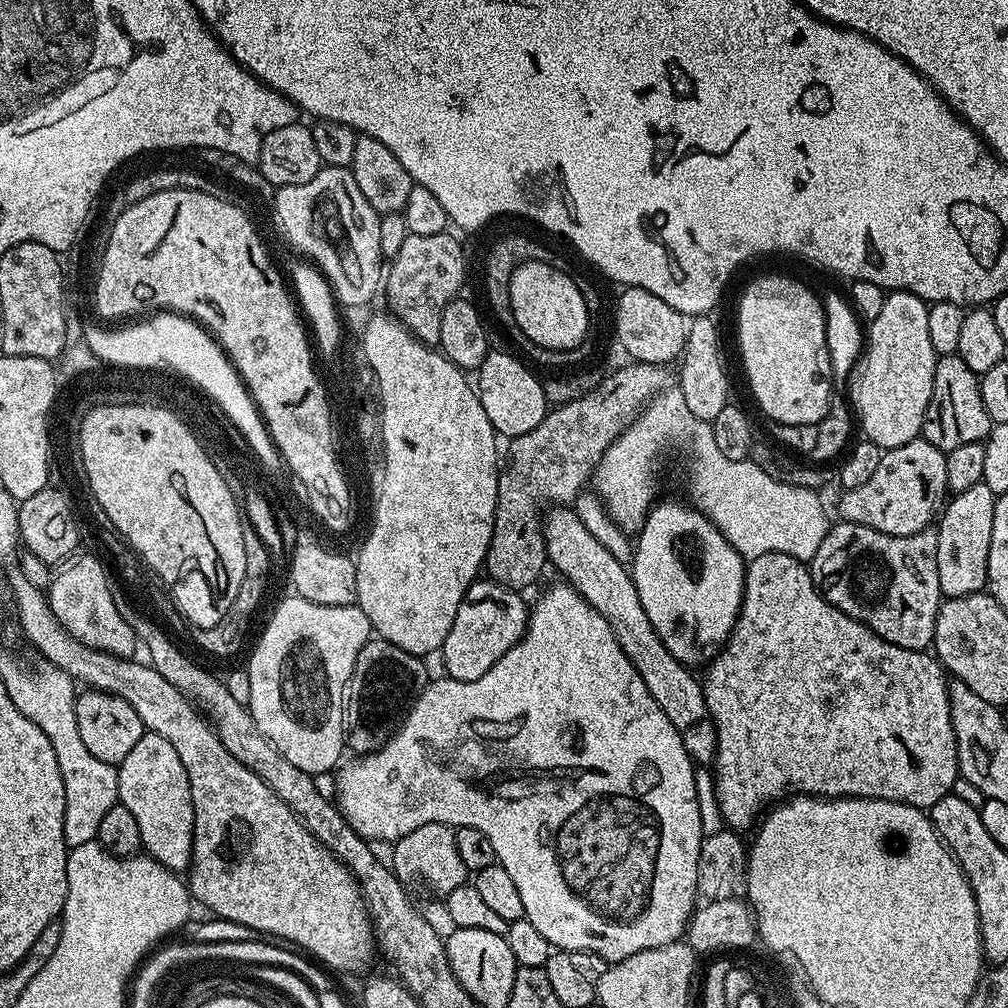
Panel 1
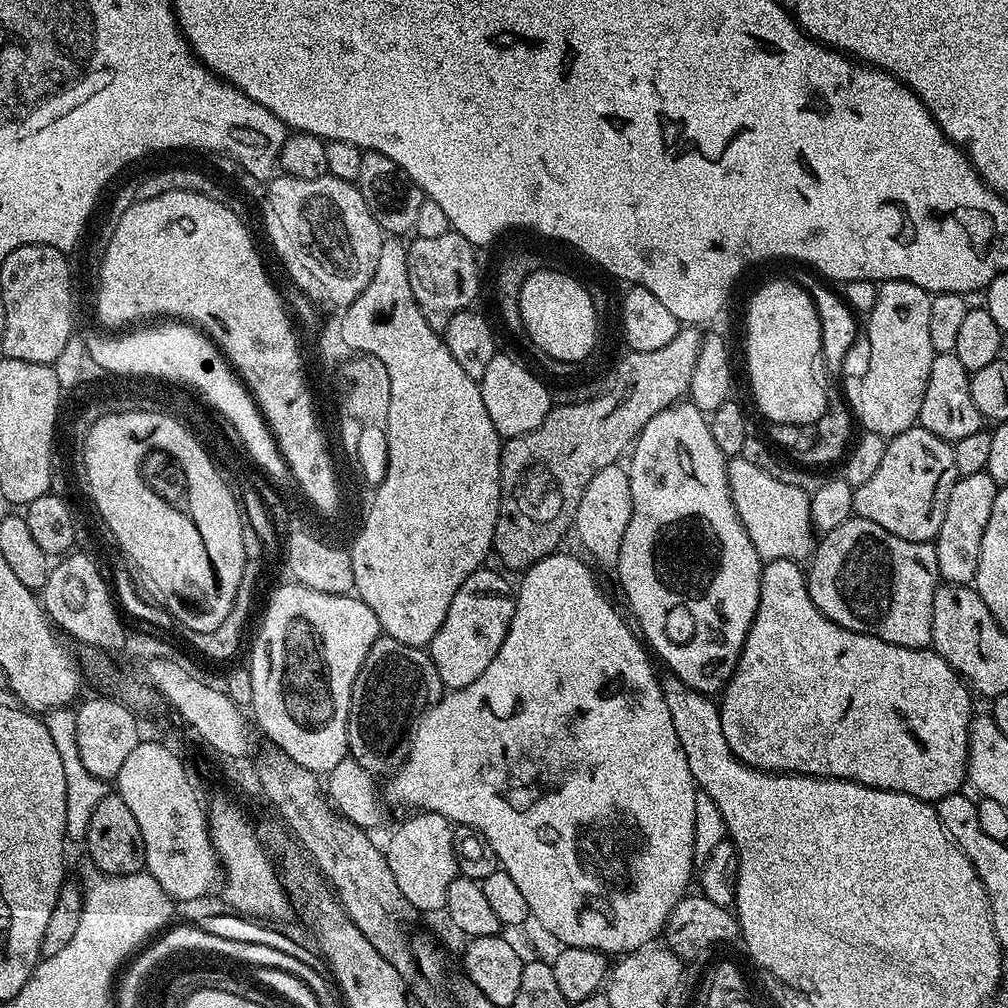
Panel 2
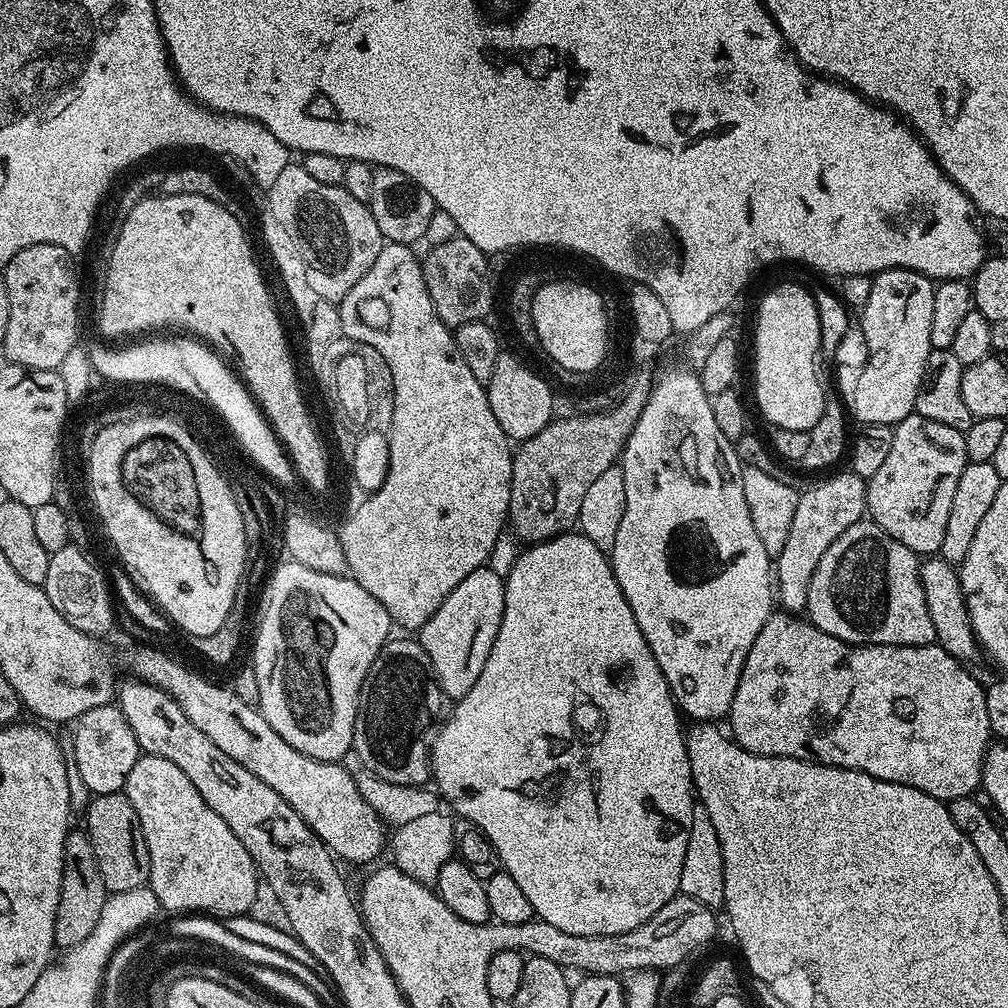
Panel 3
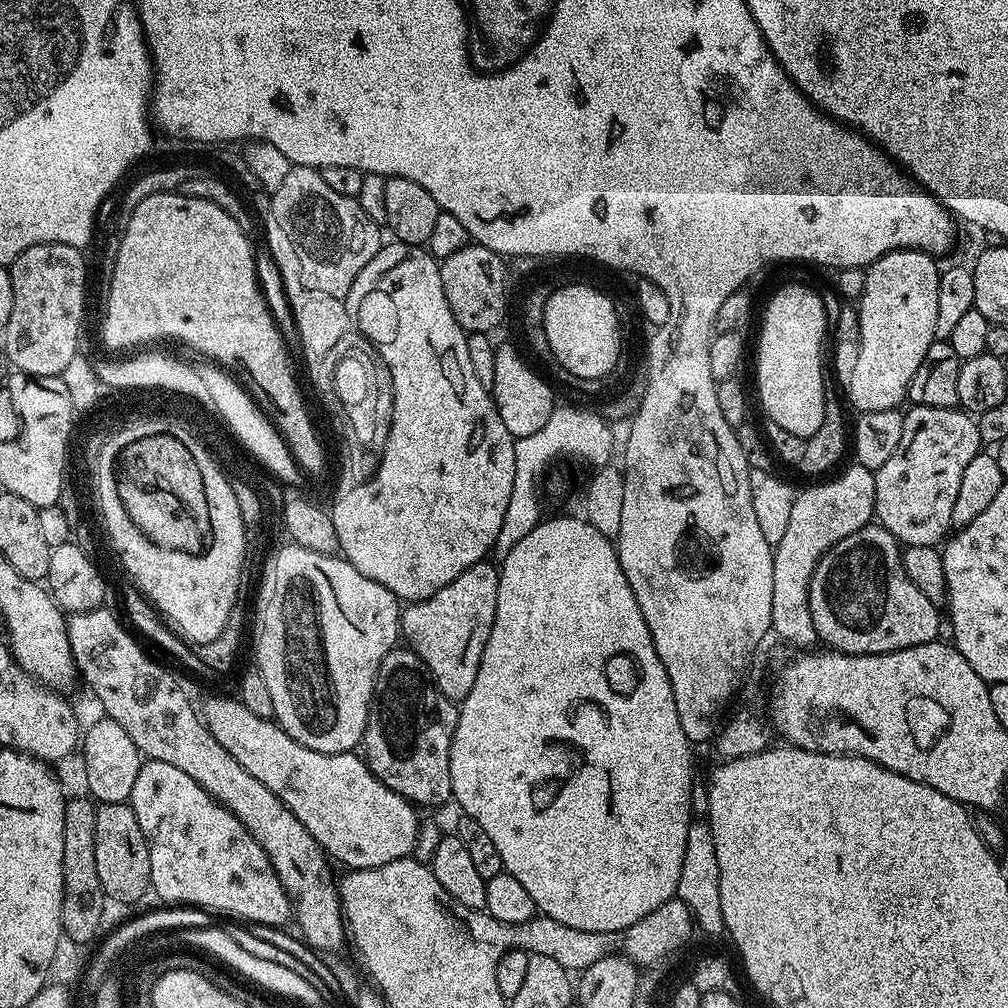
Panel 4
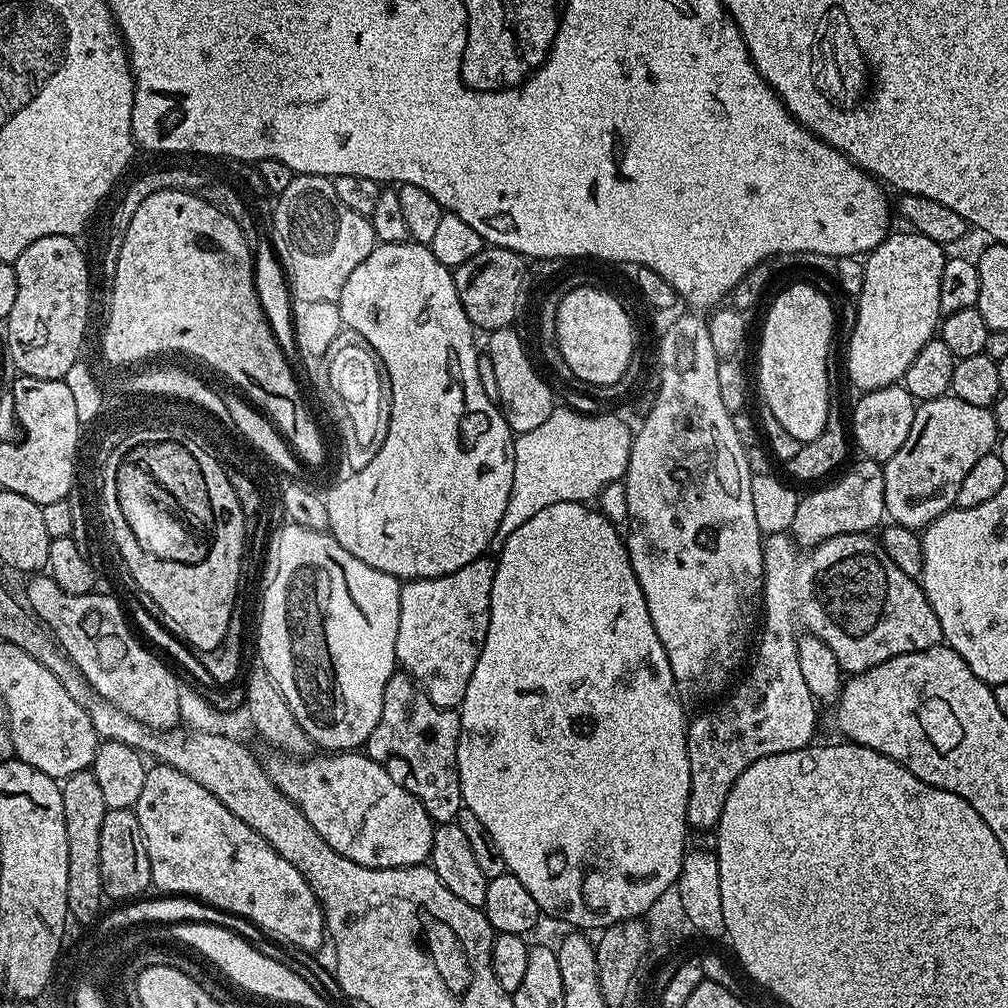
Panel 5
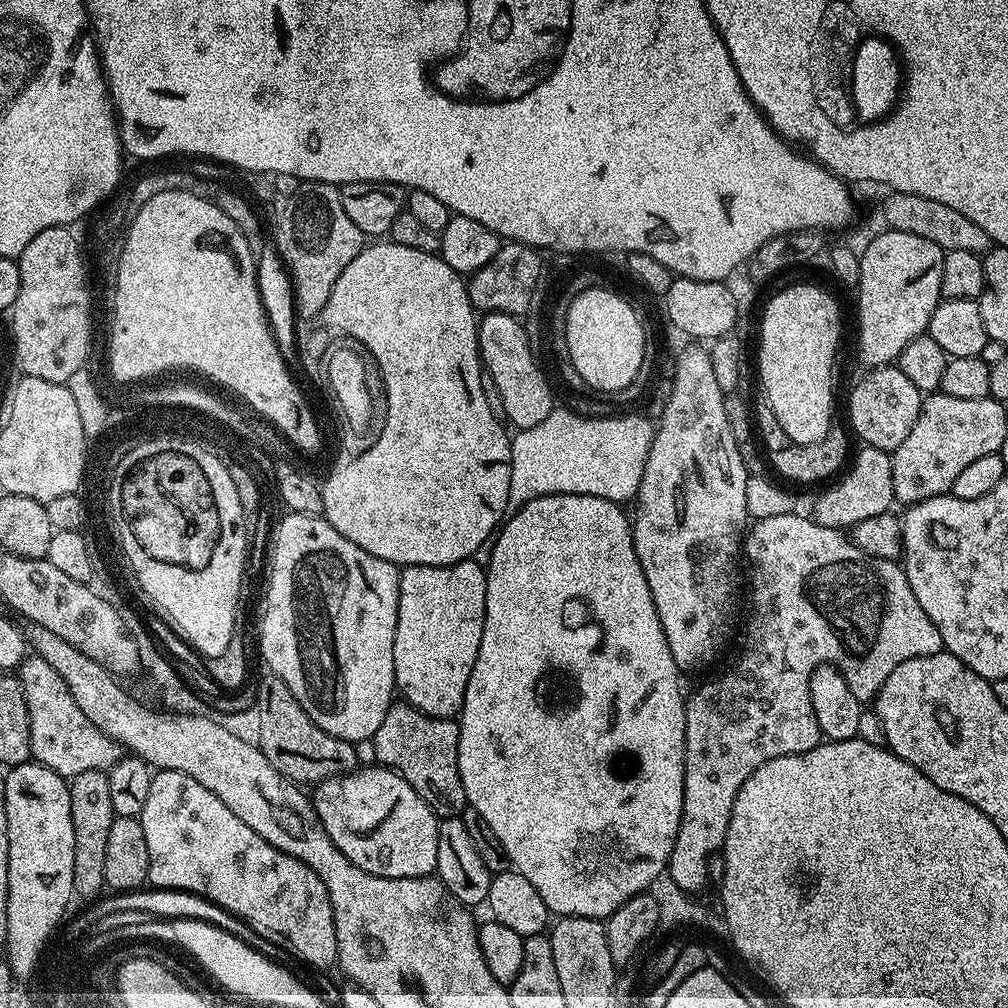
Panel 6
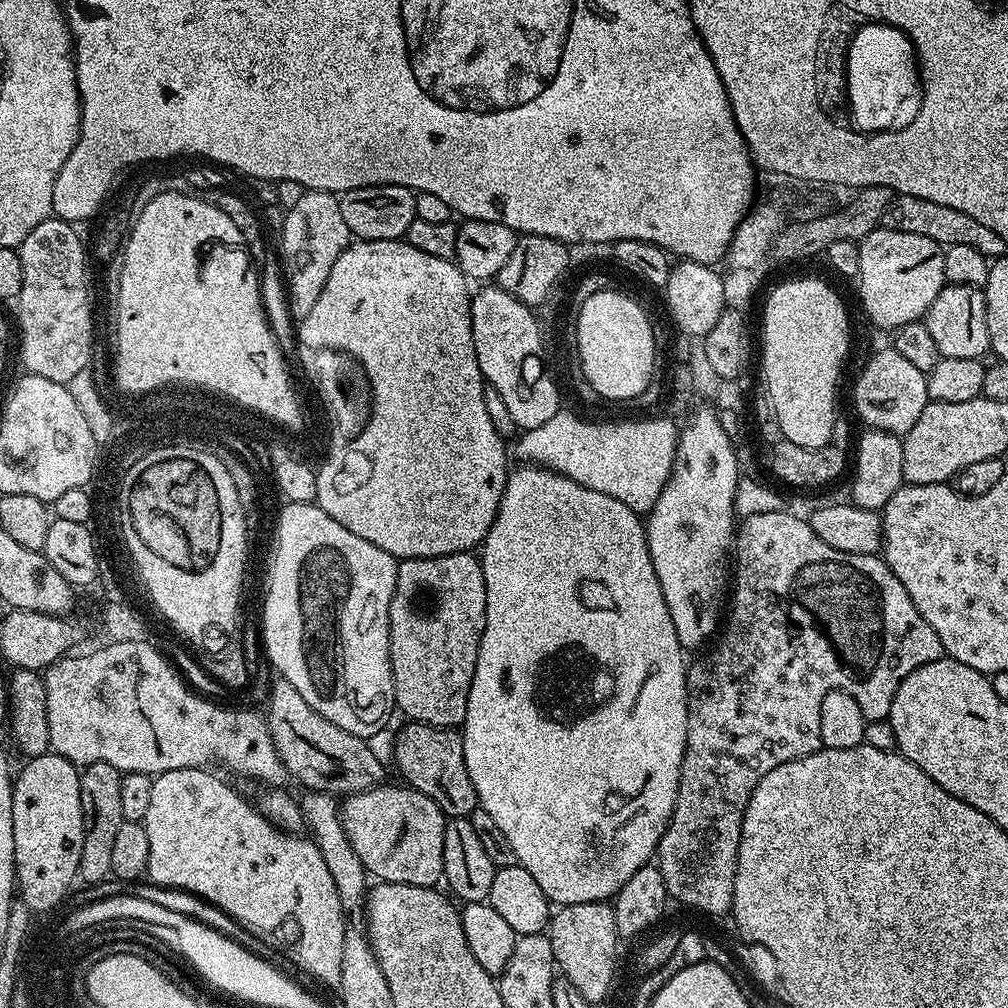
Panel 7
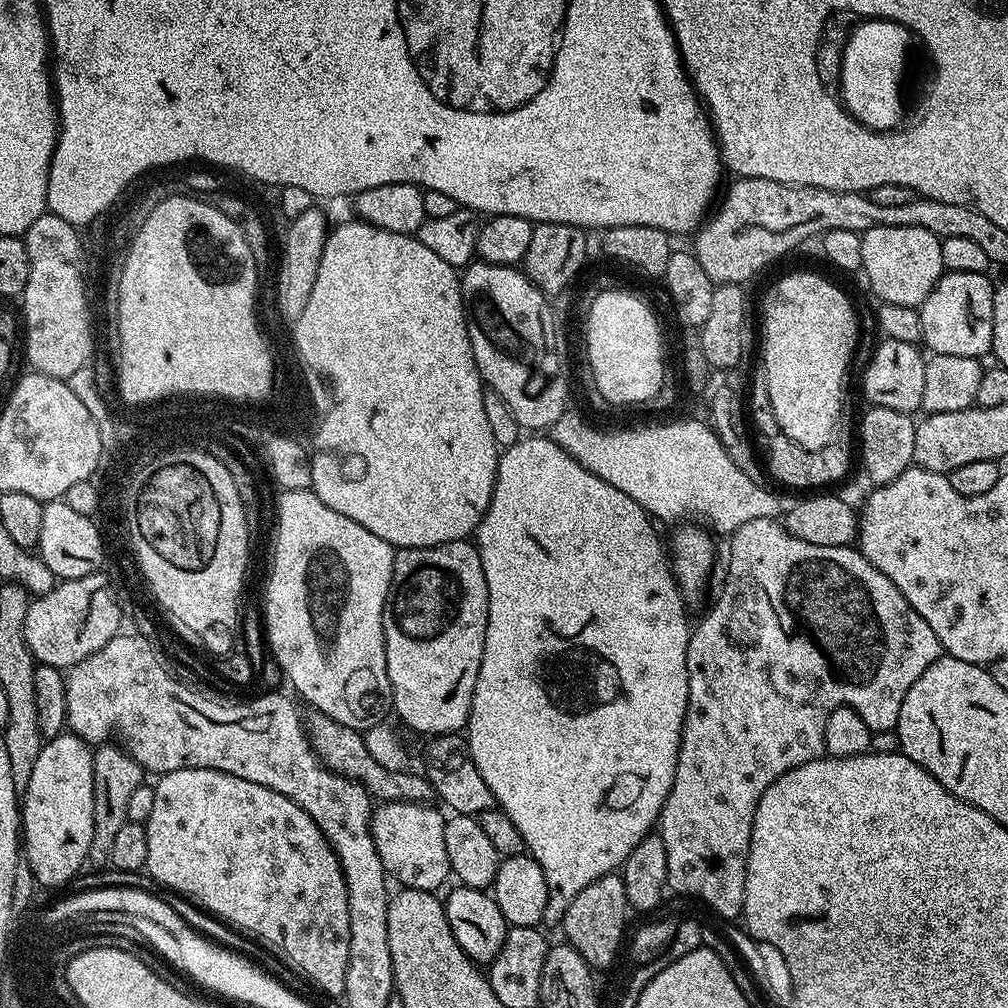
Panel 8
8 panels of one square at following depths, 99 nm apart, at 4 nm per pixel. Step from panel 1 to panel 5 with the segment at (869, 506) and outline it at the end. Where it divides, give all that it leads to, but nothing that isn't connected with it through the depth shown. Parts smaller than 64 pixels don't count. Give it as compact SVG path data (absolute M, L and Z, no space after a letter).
M954 395L939 396L933 400L923 401L914 414L914 426L910 426L910 434L906 442L883 464L884 469L884 511L887 519L893 524L901 524L907 528L923 530L930 522L934 522L943 512L954 507L958 498L958 489L966 479L966 474L986 454L994 451L998 444L996 423L991 408L970 406L970 402L962 402L962 398Z

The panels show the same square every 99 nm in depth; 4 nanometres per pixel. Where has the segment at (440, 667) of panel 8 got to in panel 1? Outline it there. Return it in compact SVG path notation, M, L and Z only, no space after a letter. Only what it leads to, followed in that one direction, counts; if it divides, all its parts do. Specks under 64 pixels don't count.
M491 578L477 579L469 586L458 606L458 614L454 614L454 626L450 626L442 649L444 668L448 671L445 673L451 679L474 682L474 678L482 678L506 650L523 638L530 608L520 596L523 595L519 591L504 588Z

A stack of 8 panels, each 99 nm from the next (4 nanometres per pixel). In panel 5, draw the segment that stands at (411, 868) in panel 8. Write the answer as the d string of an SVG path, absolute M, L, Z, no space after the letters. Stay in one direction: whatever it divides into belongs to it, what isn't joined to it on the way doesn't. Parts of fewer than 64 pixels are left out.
M340 750L335 754L312 754L307 758L288 755L282 751L269 751L262 763L270 782L290 798L306 814L306 822L318 830L338 854L350 858L367 868L409 868L423 864L432 855L432 829L434 821L428 817L424 804L414 798L378 762L360 750Z

